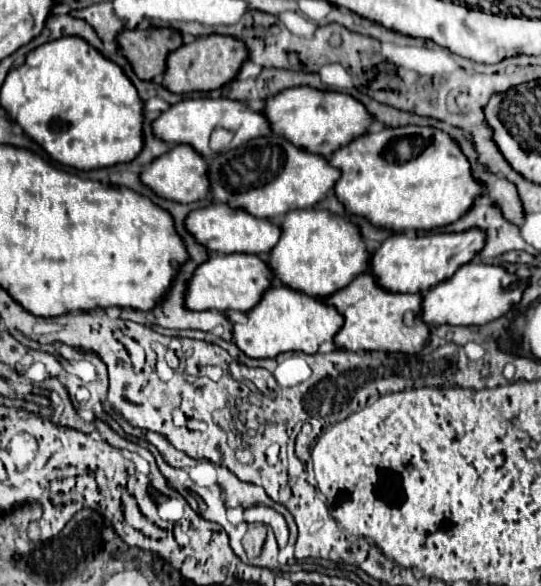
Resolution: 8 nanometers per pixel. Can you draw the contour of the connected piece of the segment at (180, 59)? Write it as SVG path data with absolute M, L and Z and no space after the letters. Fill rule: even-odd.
M208 35L198 37L196 41L182 45L174 53L168 55L166 71L162 79L162 87L166 87L170 93L182 95L182 93L194 93L194 91L212 91L220 89L224 83L232 81L240 69L240 65L248 59L248 49L242 41L234 37L224 35Z

